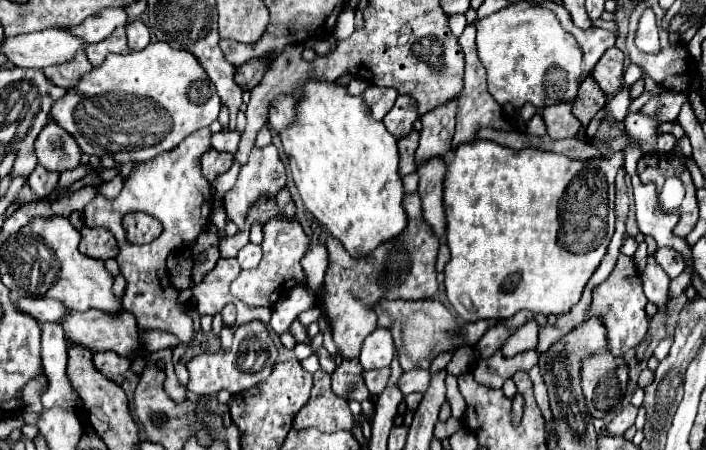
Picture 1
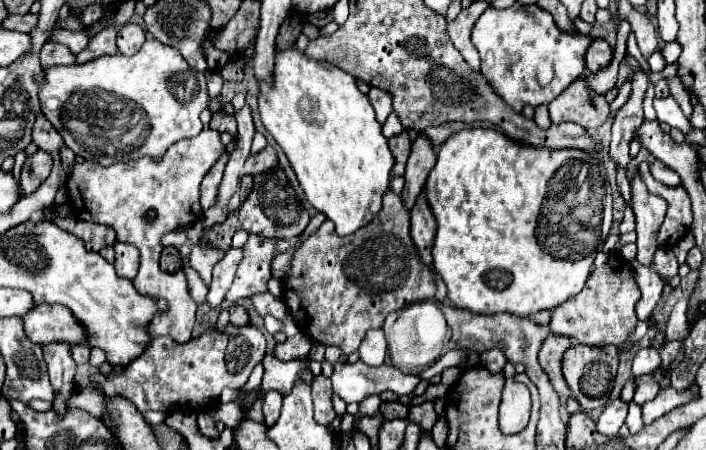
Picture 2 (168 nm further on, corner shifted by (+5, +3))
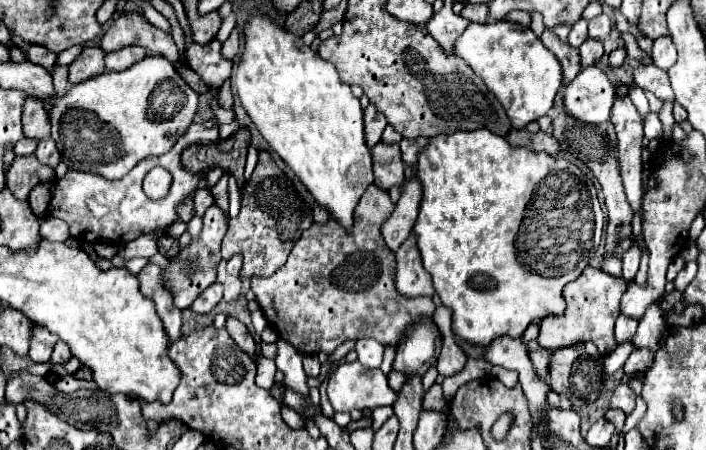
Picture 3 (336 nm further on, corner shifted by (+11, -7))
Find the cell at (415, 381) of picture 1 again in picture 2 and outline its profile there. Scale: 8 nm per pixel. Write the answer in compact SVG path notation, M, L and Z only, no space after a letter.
M338 360L334 364L332 374L332 388L344 402L360 404L366 396L380 394L384 390L392 390L394 394L412 394L416 384L420 382L418 376L402 374L394 366L368 366L362 360L346 362Z

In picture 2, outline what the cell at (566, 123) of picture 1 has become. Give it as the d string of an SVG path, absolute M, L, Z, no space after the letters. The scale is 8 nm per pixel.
M584 70L582 76L570 84L558 98L550 102L550 118L554 124L574 122L584 126L586 130L598 128L608 118L608 102L606 96L596 94L588 84L586 76L590 72Z

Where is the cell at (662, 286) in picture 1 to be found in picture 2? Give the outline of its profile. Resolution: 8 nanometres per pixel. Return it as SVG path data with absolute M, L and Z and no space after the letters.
M638 172L632 176L630 188L632 188L632 210L636 216L636 234L638 234L636 260L644 266L650 266L656 252L656 234L658 228L662 226L668 204L660 196L648 192Z

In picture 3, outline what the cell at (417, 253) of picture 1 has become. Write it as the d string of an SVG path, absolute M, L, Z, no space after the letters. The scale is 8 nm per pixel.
M368 186L354 214L354 228L344 234L332 222L312 224L294 244L286 264L270 278L252 278L256 302L280 338L302 354L332 354L348 340L374 338L394 344L416 318L432 316L434 302L428 296L410 298L396 290L396 260L386 246L380 228L390 218L394 204L386 190Z

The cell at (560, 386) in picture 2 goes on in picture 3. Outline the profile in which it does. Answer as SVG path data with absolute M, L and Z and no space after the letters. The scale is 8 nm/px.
M532 340L532 342L528 342L528 352L530 352L530 358L532 358L536 374L540 378L546 378L548 376L548 364L550 364L550 358L552 358L552 350L540 348L538 342Z

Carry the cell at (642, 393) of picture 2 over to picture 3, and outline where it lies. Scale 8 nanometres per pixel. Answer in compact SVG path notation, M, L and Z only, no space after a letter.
M620 384L614 390L614 396L610 400L610 408L620 408L622 412L630 414L634 410L634 402L636 402L636 394L632 392L632 388L628 384Z

